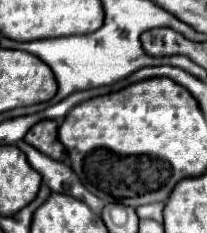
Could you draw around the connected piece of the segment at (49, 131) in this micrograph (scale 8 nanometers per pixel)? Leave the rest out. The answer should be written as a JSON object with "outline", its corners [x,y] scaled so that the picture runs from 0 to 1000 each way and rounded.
{"outline":[[[188,519],[179,536],[159,536],[159,554],[140,554],[121,605],[266,691],[324,691],[324,648],[275,588],[275,545],[275,519]]]}

